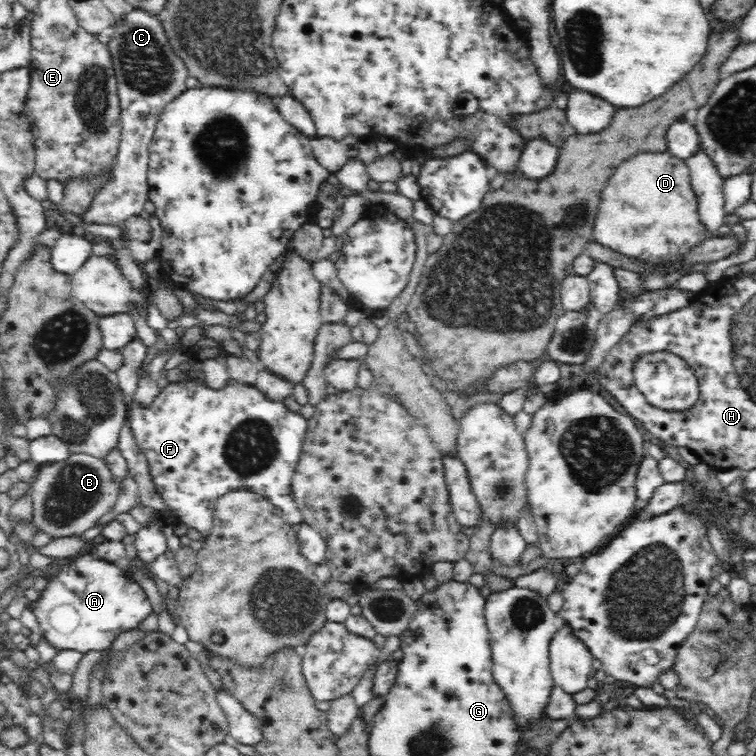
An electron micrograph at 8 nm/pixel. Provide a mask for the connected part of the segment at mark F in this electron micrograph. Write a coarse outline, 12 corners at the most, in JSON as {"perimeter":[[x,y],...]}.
{"perimeter":[[169,383],[130,427],[167,514],[291,491],[308,421],[254,385]]}

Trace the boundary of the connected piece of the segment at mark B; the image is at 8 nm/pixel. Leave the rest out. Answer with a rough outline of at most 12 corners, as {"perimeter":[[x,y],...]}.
{"perimeter":[[70,453],[30,483],[34,524],[80,536],[112,511],[121,482]]}

